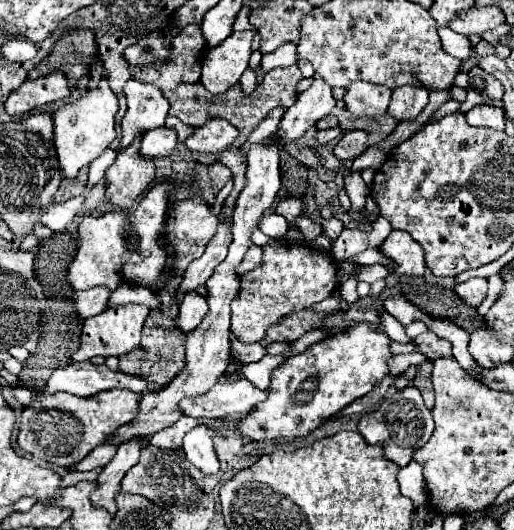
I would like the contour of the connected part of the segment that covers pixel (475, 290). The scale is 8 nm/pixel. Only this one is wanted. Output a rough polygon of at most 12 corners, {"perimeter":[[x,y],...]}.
{"perimeter":[[487,280],[457,284],[455,294],[477,308],[487,296]]}

